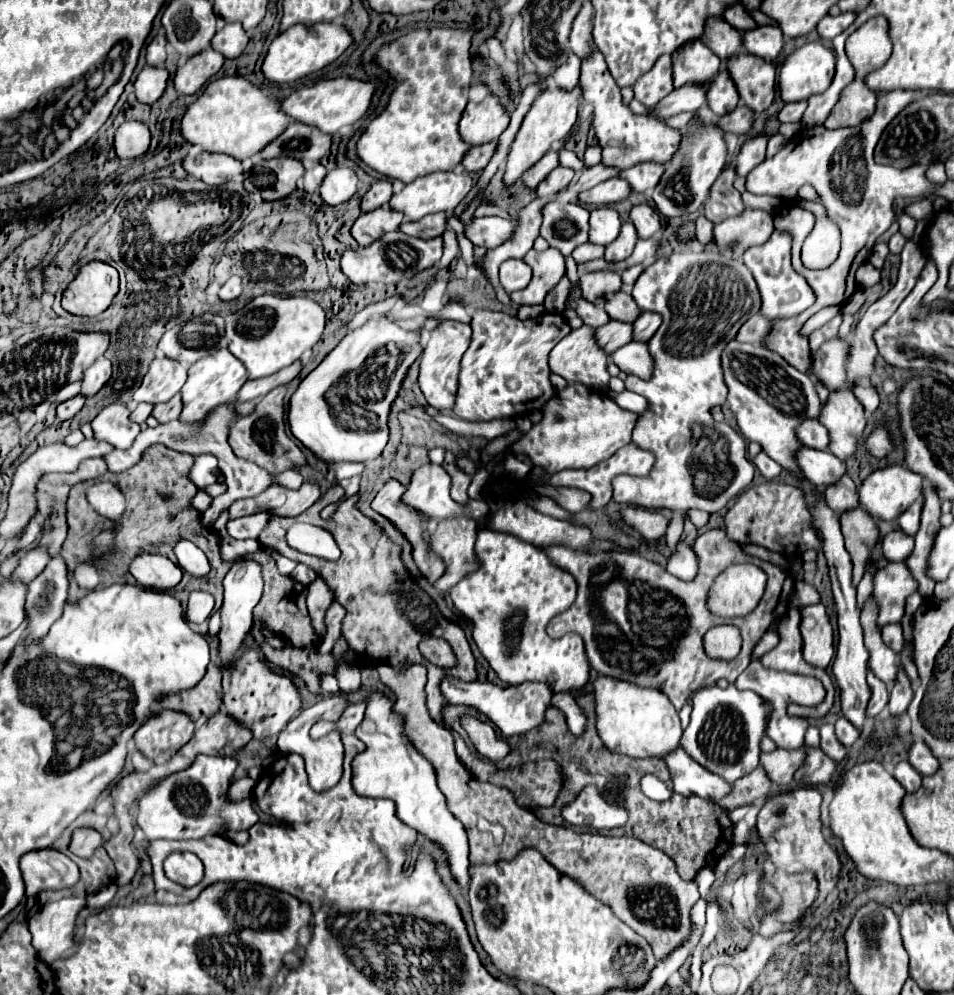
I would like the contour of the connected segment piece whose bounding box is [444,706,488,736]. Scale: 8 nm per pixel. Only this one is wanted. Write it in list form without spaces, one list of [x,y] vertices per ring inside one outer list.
[[[446,706],[446,708],[444,708],[444,720],[446,720],[454,730],[458,730],[462,736],[466,736],[466,734],[464,734],[464,728],[460,728],[460,716],[462,716],[462,714],[472,714],[472,716],[476,716],[478,720],[488,722],[488,718],[486,718],[482,712],[474,710],[474,708],[466,708],[466,706]]]

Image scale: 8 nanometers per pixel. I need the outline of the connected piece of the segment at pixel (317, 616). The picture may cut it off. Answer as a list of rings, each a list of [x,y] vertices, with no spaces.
[[[316,578],[310,586],[308,586],[308,612],[312,618],[312,626],[314,632],[324,638],[326,636],[326,624],[324,624],[324,616],[328,606],[334,600],[334,592],[330,590],[330,586],[324,582],[324,578]]]

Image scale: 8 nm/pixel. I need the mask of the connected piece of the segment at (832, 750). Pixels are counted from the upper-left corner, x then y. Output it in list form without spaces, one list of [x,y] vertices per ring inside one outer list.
[[[822,724],[820,728],[820,748],[836,762],[846,758],[846,748],[834,736],[834,724]]]

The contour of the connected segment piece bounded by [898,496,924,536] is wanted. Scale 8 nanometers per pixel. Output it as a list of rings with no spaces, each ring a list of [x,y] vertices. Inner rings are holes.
[[[920,496],[900,518],[898,518],[898,524],[900,524],[900,530],[904,530],[906,534],[914,536],[920,528],[920,514],[922,514],[922,506],[924,506],[924,498]]]

